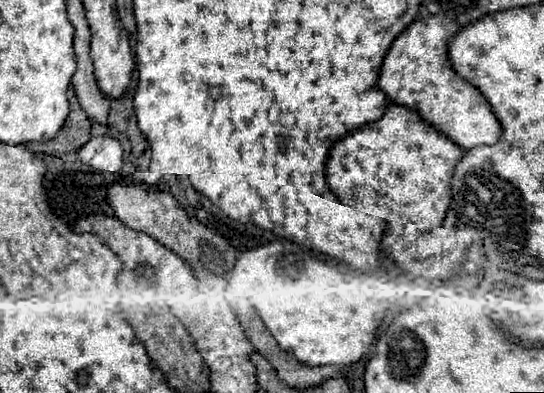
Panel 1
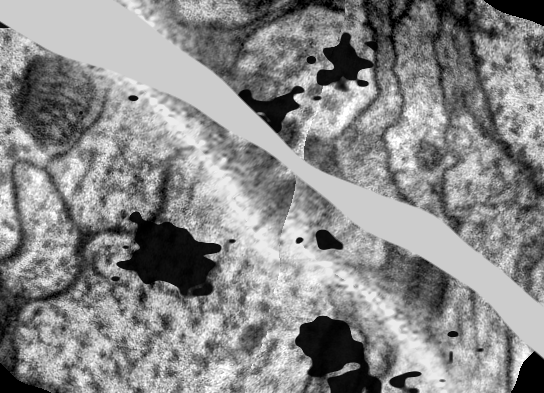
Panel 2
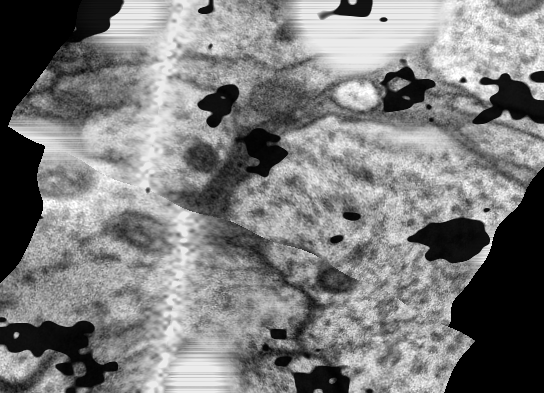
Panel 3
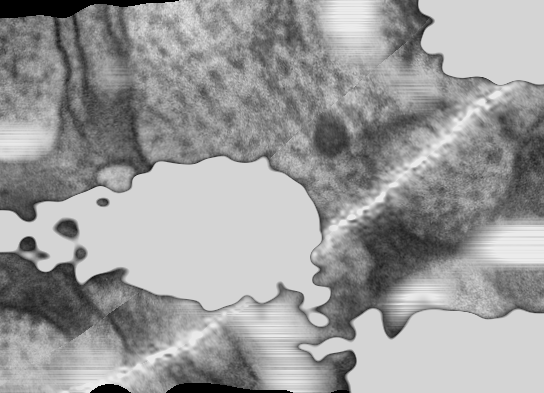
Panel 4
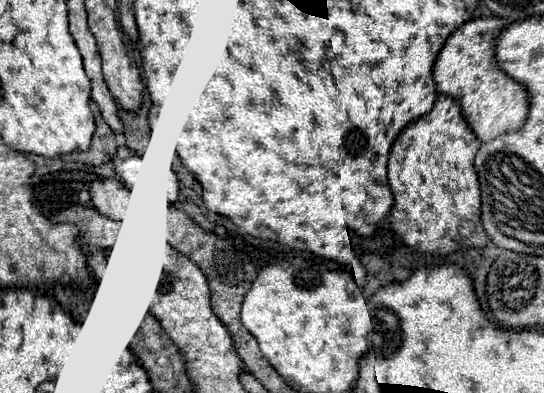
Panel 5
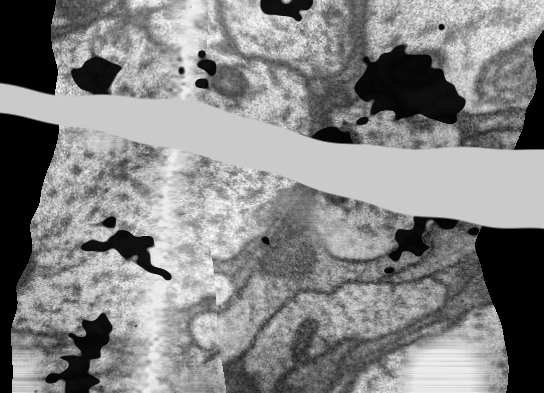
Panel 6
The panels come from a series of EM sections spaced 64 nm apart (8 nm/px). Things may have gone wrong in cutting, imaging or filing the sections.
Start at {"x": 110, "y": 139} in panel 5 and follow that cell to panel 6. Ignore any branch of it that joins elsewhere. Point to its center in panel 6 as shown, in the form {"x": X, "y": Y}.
{"x": 178, "y": 373}

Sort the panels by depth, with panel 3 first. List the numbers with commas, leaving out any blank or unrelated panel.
3, 6, 4, 5, 1, 2

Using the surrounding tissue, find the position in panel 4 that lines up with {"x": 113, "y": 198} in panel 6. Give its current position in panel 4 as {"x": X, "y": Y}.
{"x": 267, "y": 42}

